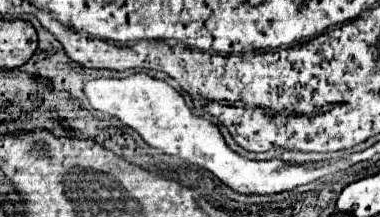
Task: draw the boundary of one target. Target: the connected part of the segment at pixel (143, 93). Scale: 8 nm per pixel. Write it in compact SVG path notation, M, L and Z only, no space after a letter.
M134 73L124 79L90 79L84 83L84 95L88 97L90 105L106 115L120 119L124 125L134 129L150 147L160 149L166 155L178 157L182 161L194 163L202 169L214 173L222 183L232 187L238 193L278 193L290 191L298 185L310 183L314 179L324 177L326 173L336 171L336 163L319 161L312 165L290 165L280 159L270 161L252 161L234 153L222 139L218 127L202 117L192 115L184 97L164 81L156 81L146 73Z

